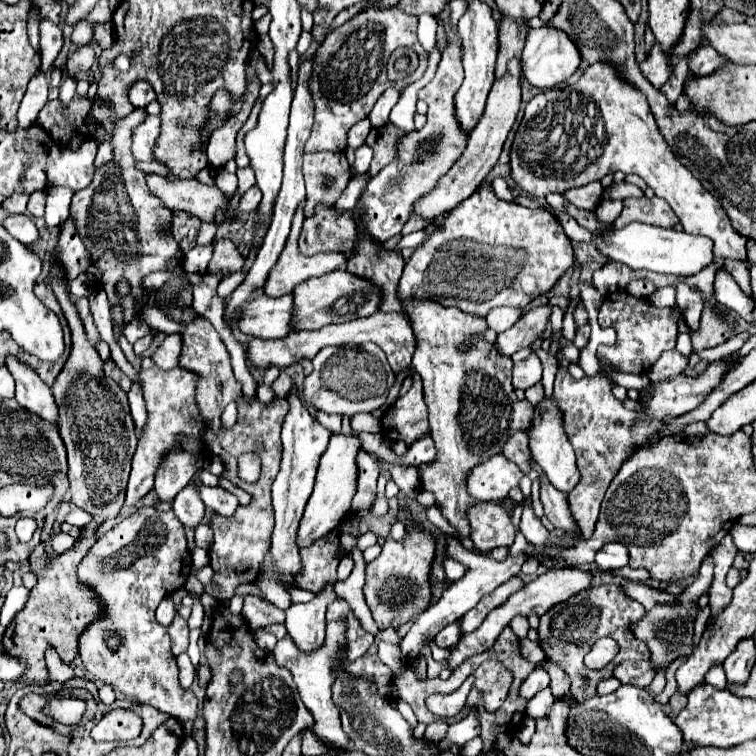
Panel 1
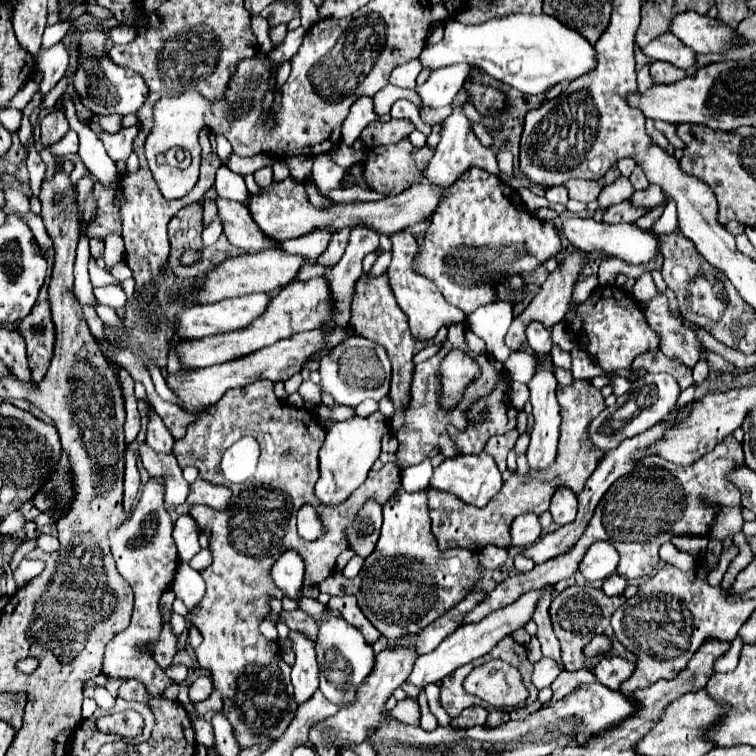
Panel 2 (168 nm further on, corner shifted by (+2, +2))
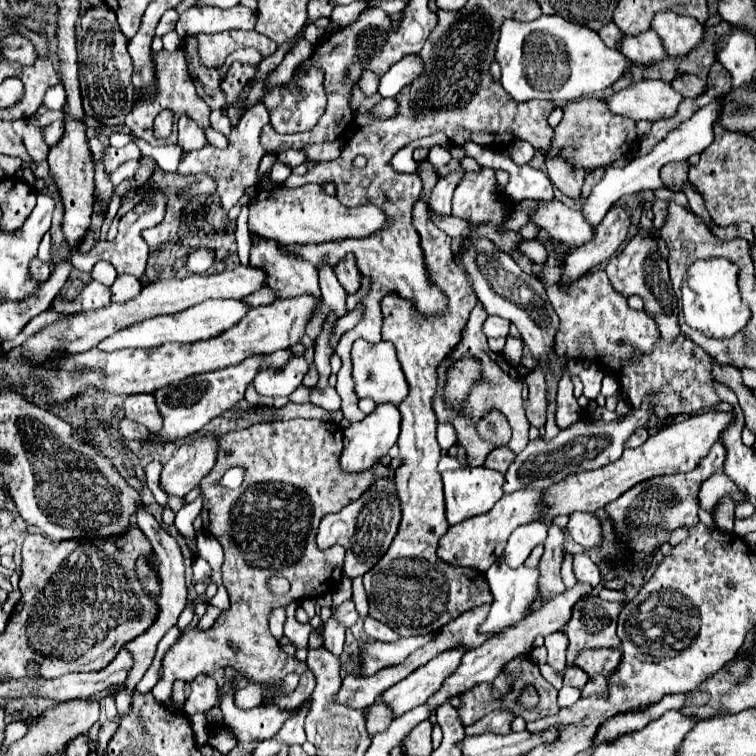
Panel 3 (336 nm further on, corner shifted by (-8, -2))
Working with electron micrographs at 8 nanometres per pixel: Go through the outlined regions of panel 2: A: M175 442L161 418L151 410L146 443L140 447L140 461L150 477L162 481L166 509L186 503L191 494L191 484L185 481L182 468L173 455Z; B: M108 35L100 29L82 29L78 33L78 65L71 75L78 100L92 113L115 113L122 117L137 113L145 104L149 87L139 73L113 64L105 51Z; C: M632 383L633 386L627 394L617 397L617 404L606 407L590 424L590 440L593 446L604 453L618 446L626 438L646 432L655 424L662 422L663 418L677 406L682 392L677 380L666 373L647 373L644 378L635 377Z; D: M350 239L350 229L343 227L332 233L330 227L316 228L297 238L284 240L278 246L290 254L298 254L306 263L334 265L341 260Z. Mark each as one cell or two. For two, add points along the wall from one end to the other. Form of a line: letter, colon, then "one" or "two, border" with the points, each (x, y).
A: two, border (145, 443), (155, 452), (170, 453), (172, 455)
B: one
C: one
D: two, border (332, 233), (326, 247), (317, 257), (317, 261)

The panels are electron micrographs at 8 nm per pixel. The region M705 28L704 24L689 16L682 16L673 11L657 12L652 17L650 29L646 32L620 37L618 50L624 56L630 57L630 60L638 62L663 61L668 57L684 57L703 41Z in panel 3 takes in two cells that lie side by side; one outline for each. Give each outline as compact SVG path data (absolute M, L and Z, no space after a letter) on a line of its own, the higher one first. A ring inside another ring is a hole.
M673 11L655 13L650 27L659 36L668 57L689 55L703 41L705 28L698 20Z
M652 29L641 32L637 35L624 35L620 37L618 50L630 60L643 61L663 61L668 58L664 52L659 36Z

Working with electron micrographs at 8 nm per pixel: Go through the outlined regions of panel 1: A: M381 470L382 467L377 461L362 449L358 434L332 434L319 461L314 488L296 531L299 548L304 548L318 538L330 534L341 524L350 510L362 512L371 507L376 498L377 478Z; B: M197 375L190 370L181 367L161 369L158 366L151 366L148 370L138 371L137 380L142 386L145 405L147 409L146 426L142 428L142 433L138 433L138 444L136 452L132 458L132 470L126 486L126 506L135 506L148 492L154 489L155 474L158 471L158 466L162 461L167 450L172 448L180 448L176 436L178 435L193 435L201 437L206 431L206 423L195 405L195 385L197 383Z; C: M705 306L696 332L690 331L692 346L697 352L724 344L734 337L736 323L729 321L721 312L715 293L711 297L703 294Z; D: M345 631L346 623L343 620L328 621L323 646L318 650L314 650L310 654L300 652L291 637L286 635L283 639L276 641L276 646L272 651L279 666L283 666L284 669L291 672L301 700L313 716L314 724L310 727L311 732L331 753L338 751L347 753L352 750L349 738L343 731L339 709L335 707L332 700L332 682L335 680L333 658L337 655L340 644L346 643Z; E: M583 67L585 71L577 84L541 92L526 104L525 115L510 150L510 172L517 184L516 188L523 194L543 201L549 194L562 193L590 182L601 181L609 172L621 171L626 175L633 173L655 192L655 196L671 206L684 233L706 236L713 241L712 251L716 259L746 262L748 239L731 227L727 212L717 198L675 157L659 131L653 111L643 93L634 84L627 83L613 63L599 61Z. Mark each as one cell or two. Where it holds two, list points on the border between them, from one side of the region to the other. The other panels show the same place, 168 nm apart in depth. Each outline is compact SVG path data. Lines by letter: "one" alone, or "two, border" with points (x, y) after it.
A: two, border (361, 448), (355, 458), (358, 474), (355, 493), (351, 501), (351, 509)
B: one
C: one
D: one
E: one

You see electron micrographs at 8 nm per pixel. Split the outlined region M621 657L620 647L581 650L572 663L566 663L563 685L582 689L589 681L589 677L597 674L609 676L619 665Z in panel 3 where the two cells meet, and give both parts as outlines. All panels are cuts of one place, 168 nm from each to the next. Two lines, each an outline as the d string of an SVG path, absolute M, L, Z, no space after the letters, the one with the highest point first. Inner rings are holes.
M620 647L584 649L572 663L566 663L566 667L582 668L590 677L597 674L606 677L617 668L621 657Z
M566 667L563 676L563 685L582 689L584 685L587 684L587 681L589 681L589 677L582 668Z

